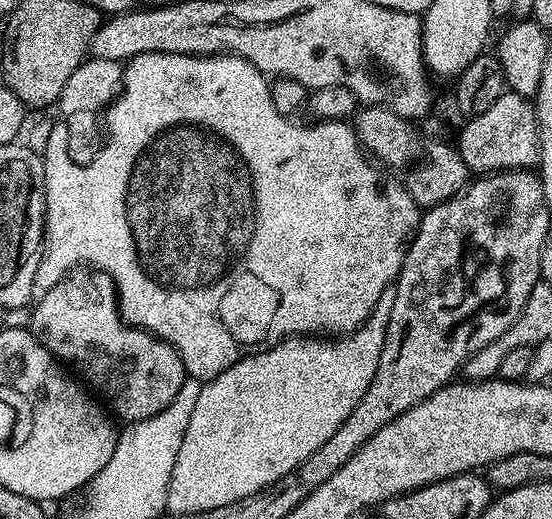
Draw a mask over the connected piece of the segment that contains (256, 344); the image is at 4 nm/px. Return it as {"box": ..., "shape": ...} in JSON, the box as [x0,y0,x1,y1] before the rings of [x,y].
{"box":[35,53,420,383],"shape":[[[146,53],[126,62],[123,92],[105,110],[105,140],[91,162],[87,165],[71,162],[66,151],[67,126],[63,123],[52,124],[49,143],[41,154],[43,182],[47,192],[47,216],[43,252],[35,276],[36,290],[52,289],[76,267],[90,267],[108,273],[115,284],[119,313],[124,321],[136,329],[146,329],[154,337],[168,341],[177,351],[188,378],[195,378],[202,383],[213,380],[221,375],[221,371],[233,367],[233,363],[248,357],[250,353],[273,347],[287,337],[342,335],[361,327],[373,307],[377,307],[377,299],[381,299],[383,292],[392,288],[399,279],[405,255],[419,227],[420,206],[415,204],[398,177],[369,160],[354,128],[346,120],[319,119],[314,122],[316,125],[294,125],[291,117],[283,117],[281,111],[273,107],[270,95],[265,95],[268,85],[268,78],[259,73],[253,63],[240,57]]]}

